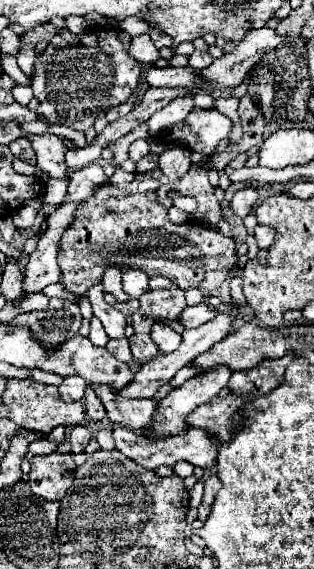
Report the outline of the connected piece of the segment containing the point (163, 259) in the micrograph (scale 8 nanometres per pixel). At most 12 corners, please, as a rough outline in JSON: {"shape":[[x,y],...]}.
{"shape":[[189,149],[81,201],[59,241],[65,289],[87,297],[115,265],[213,293],[235,241],[174,224],[157,189]]}

